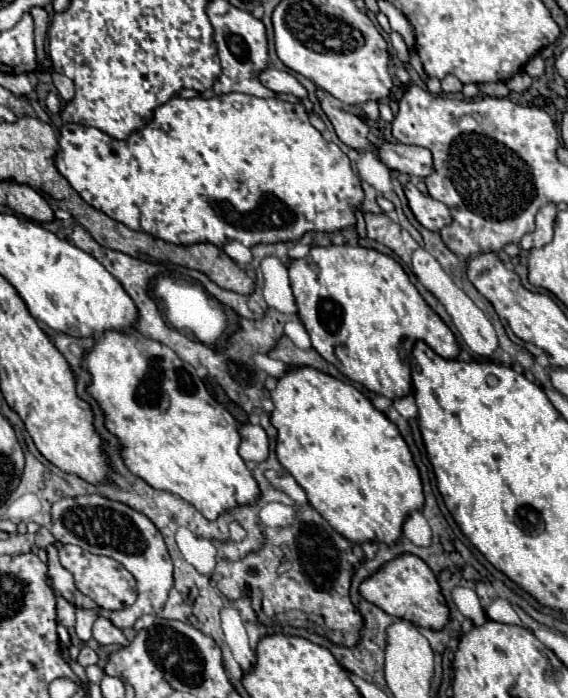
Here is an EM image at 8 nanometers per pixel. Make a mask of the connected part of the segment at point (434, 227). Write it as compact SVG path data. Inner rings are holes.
M406 183L404 185L404 193L408 197L408 203L410 203L410 209L412 213L416 215L416 219L430 231L440 231L442 227L450 225L452 223L452 215L450 215L450 209L432 199L430 195L424 195L420 193L412 183Z

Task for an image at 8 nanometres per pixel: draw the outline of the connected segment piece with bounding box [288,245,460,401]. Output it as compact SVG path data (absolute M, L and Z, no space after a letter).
M350 245L312 247L306 259L292 261L288 273L298 305L298 317L312 339L312 347L342 375L364 385L376 395L394 401L412 391L410 351L414 349L416 341L424 341L432 351L436 351L444 359L456 359L460 355L458 341L450 327L444 325L444 321L422 299L422 295L412 285L400 263L396 263L388 255L382 255L374 249Z

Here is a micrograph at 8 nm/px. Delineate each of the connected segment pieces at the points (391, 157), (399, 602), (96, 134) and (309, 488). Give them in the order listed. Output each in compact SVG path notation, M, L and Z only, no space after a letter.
M386 143L378 145L380 161L392 171L408 173L410 177L428 177L434 173L432 153L426 147L412 147L404 143Z
M400 555L394 561L386 563L378 573L360 585L360 593L364 599L384 609L388 615L410 621L418 627L440 631L450 619L450 607L446 605L434 573L416 555Z
M228 93L228 95L216 95L212 99L182 99L172 97L168 103L160 105L154 113L154 119L142 129L132 133L128 139L118 141L108 137L106 133L78 125L78 123L66 123L60 129L60 149L56 155L56 167L60 175L76 189L76 193L92 207L104 211L110 219L124 223L126 227L134 231L142 231L148 235L154 235L158 239L164 239L174 245L196 245L196 243L212 243L212 245L228 245L232 241L240 241L246 247L254 247L260 243L286 243L286 241L298 241L308 231L322 231L322 233L334 233L344 229L356 227L356 209L360 209L364 191L360 187L358 177L352 171L350 159L336 143L326 141L318 129L312 127L308 121L308 113L304 105L300 103L288 103L280 99L260 99L244 93Z
M296 367L290 369L286 373L286 377L278 379L276 389L270 393L272 403L274 403L274 413L272 413L272 425L278 429L278 445L276 445L276 455L278 461L282 463L282 467L300 483L300 487L306 491L310 505L330 523L330 527L334 527L334 531L338 531L342 537L350 539L352 543L386 543L386 545L394 545L400 537L402 537L402 525L408 519L410 513L414 511L422 511L424 507L424 491L422 491L422 481L420 481L420 473L418 467L414 463L414 457L406 445L406 441L402 439L398 427L384 415L380 413L358 389L354 389L352 385L346 385L326 373L320 373L312 367Z

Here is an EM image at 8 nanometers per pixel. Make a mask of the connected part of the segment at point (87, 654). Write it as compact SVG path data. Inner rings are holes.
M82 647L80 649L80 655L78 655L78 659L76 659L82 667L88 667L88 665L94 665L96 661L98 661L98 655L96 655L96 651L92 651L90 647Z

